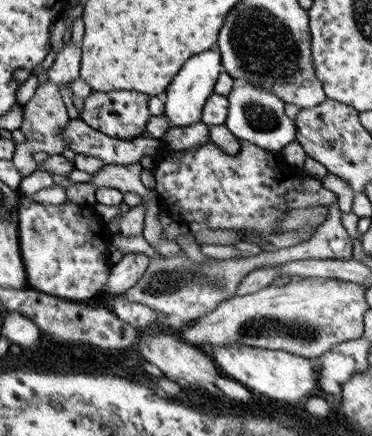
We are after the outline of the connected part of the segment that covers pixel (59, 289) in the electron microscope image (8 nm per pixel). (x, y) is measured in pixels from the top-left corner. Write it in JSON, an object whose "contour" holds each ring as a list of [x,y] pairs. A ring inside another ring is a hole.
{"contour":[[[25,195],[20,196],[18,206],[20,252],[28,286],[68,301],[98,296],[111,271],[108,251],[113,233],[93,206],[69,200],[60,205],[41,204]]]}

